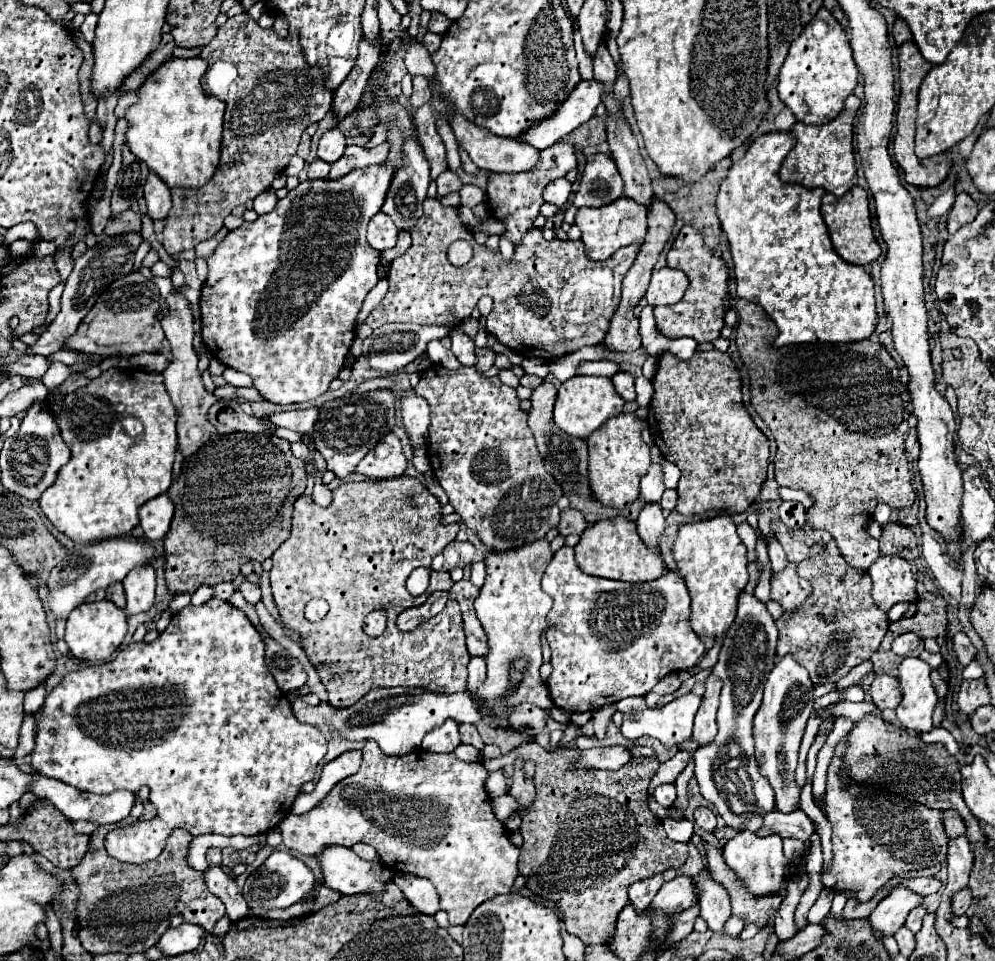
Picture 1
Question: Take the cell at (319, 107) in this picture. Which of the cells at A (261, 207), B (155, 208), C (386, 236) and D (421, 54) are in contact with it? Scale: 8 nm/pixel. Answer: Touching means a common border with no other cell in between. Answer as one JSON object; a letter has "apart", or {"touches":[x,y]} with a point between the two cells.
{"A":{"touches":[261,192]},"B":{"touches":[171,204]},"C":"apart","D":"apart"}

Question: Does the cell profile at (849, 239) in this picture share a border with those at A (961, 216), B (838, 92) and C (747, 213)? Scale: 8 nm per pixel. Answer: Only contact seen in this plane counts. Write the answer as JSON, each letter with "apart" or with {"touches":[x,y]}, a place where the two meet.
{"A":"apart","B":"apart","C":{"touches":[831,240]}}

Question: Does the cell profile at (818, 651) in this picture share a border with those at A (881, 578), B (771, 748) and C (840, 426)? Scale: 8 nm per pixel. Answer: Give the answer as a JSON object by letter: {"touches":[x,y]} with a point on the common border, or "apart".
{"A":{"touches":[871,594]},"B":{"touches":[800,664]},"C":{"touches":[849,564]}}

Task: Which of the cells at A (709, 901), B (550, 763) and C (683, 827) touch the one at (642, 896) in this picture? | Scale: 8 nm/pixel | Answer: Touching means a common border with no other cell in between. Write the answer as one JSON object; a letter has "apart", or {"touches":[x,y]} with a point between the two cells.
{"A":"apart","B":{"touches":[638,881]},"C":"apart"}

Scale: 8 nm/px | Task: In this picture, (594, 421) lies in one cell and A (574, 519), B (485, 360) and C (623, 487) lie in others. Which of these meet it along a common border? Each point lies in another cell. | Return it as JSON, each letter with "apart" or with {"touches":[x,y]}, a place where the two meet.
{"A":"apart","B":"apart","C":{"touches":[602,424]}}

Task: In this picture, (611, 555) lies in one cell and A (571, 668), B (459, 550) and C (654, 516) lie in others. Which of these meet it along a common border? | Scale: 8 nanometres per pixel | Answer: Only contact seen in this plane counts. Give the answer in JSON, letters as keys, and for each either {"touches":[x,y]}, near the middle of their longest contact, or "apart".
{"A":{"touches":[610,578]},"B":"apart","C":{"touches":[642,540]}}

